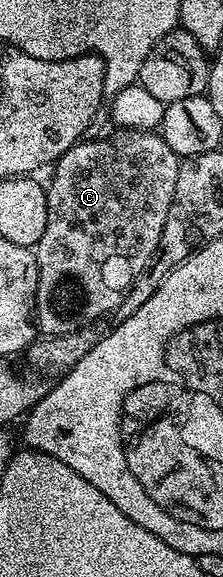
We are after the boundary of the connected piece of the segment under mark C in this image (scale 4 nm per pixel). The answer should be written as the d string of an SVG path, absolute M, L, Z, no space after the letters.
M119 128L112 136L104 140L90 140L84 138L73 145L71 149L60 156L53 165L55 173L51 176L51 184L46 185L47 190L47 221L45 222L45 234L41 234L39 243L35 245L35 261L39 267L39 281L37 282L37 294L35 295L35 318L37 328L43 336L60 336L69 334L102 321L103 315L114 313L115 307L125 298L125 294L133 286L137 274L145 270L150 262L152 254L157 250L157 242L161 242L161 230L165 230L165 218L169 218L169 206L173 202L173 190L177 190L177 170L181 163L181 157L169 150L169 142L165 142L162 135L155 130L142 128Z

